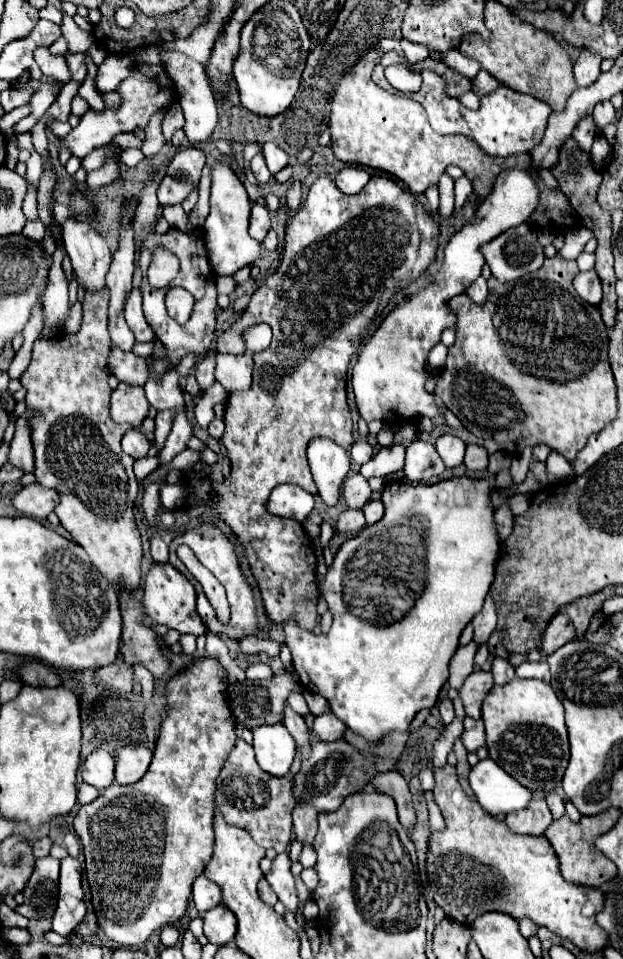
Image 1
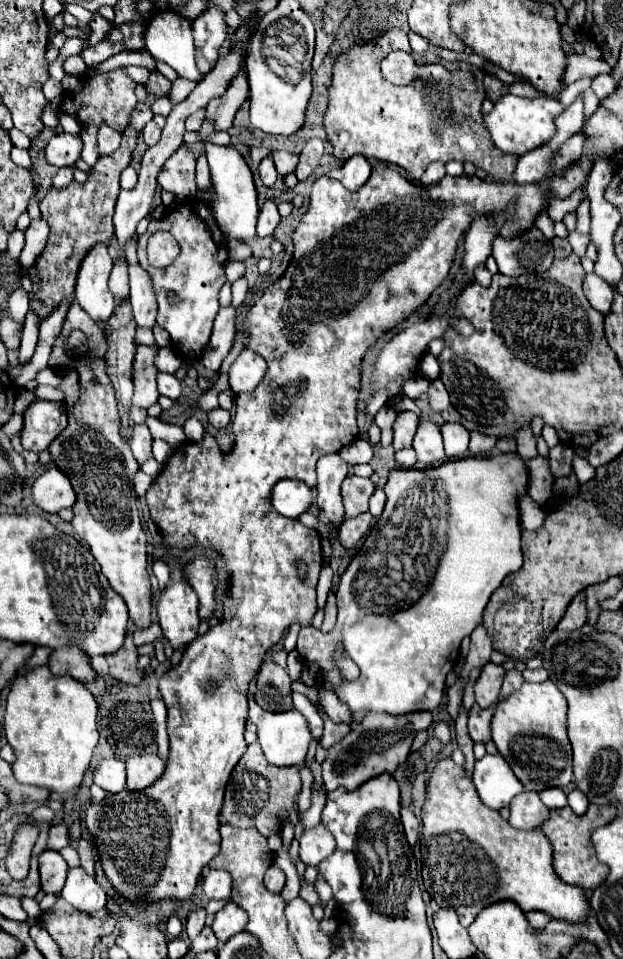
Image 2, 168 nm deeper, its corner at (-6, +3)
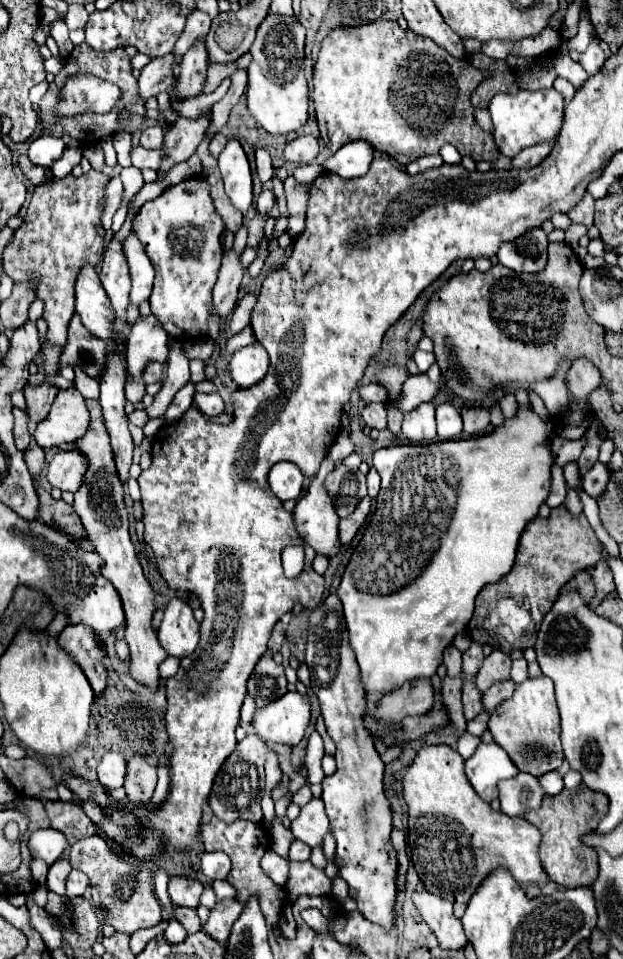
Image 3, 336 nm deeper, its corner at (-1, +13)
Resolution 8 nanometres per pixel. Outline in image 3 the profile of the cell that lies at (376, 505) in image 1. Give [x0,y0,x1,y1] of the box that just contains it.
[366,467,380,499]

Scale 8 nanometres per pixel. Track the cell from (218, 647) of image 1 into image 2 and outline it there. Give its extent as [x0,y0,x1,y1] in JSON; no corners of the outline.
[248,693,311,767]

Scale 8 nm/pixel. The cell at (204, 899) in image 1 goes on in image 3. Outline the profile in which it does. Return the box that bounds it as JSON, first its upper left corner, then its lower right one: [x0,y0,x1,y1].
[202,853,230,879]

